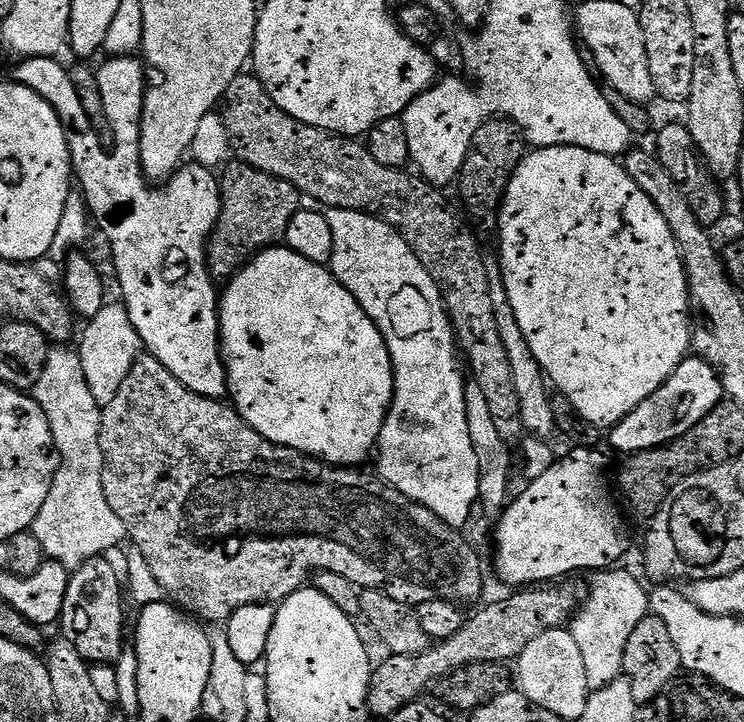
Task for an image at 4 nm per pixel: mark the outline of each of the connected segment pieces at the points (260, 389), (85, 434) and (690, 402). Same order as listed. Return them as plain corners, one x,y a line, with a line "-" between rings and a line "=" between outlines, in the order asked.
269,246
256,253
235,276
227,281
222,295
218,300
220,309
220,351
224,358
224,366
228,374
228,396
237,412
251,428
258,430
262,438
274,442
278,446
292,448
295,452
302,452
305,456
315,456
325,464
337,466
360,466
368,456
368,451
375,449
380,443
382,426
388,420
388,411
392,409
394,398
394,370
390,350
378,330
378,326
358,306
354,294
338,282
338,278
331,267
310,262
310,258
302,258
287,246
=
72,346
49,347
46,370
42,370
42,378
38,378
38,386
32,389
30,395
38,402
38,406
42,406
50,422
52,442
58,453
58,467
50,486
50,494
38,518
32,523
30,531
42,544
42,550
48,560
56,560
65,568
75,570
88,560
103,557
111,548
118,547
123,540
126,540
126,529
122,518
118,518
118,514
110,510
110,502
106,502
106,494
102,486
104,473
104,455
100,445
102,407
94,400
87,386
79,351
=
697,356
684,359
681,364
646,398
633,412
626,414
607,433
608,440
616,452
631,454
661,448
672,440
677,440
682,434
694,430
694,426
702,421
723,401
723,388
715,368

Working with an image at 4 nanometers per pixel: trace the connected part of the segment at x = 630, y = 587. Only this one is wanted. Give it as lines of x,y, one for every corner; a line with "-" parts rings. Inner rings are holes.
614,568
600,570
592,580
588,601
579,605
570,621
570,631
578,650
582,650
582,662
586,662
586,682
589,689
605,688
621,677
624,669
626,644
634,627
648,614
646,590
630,572

